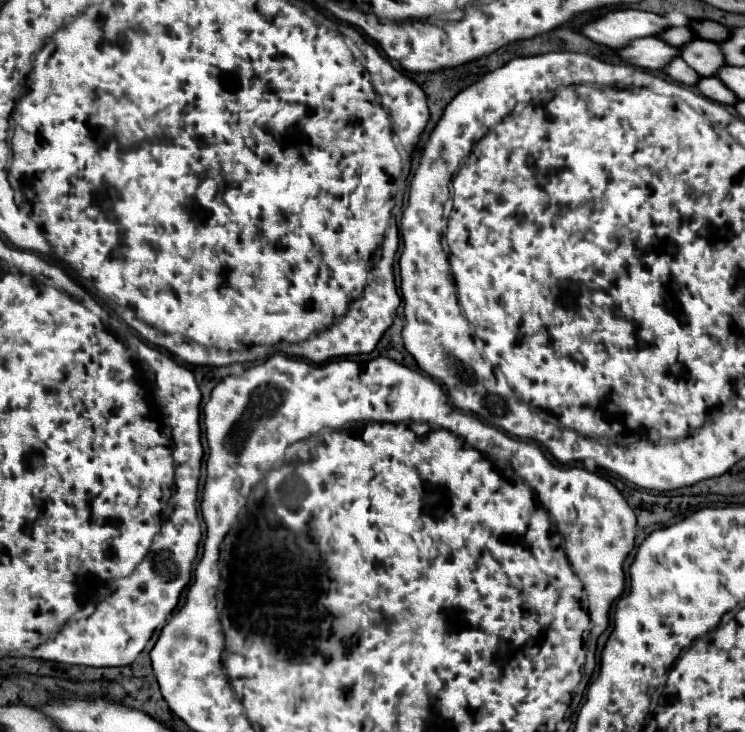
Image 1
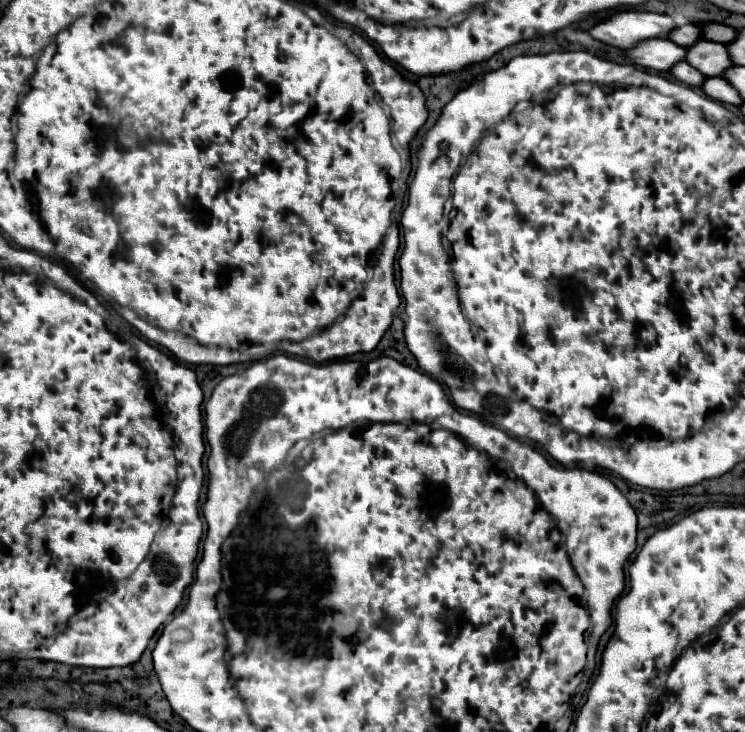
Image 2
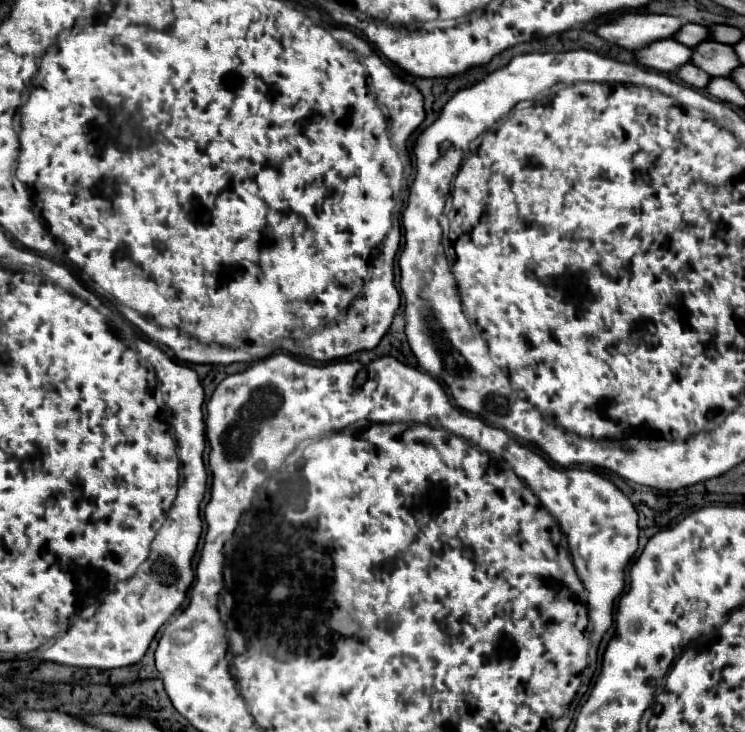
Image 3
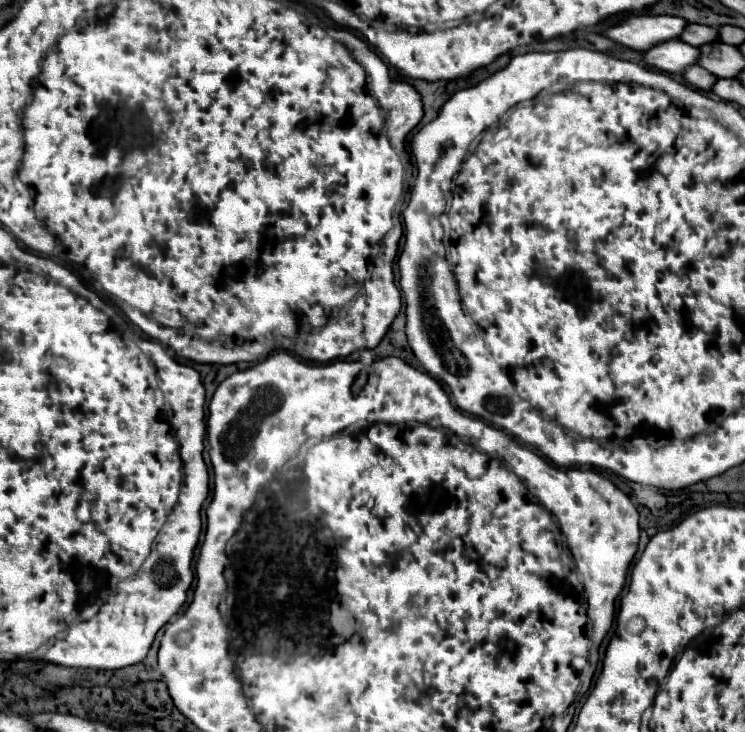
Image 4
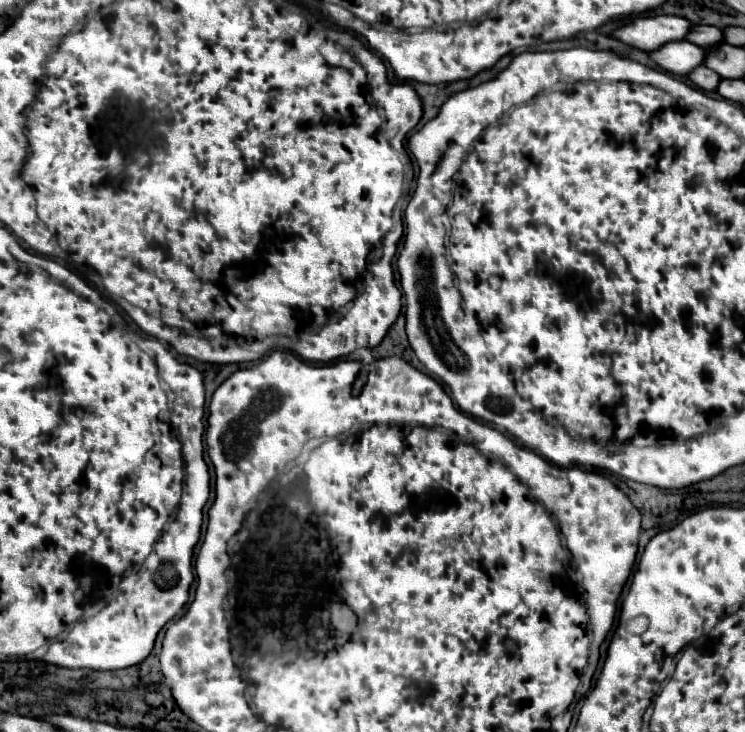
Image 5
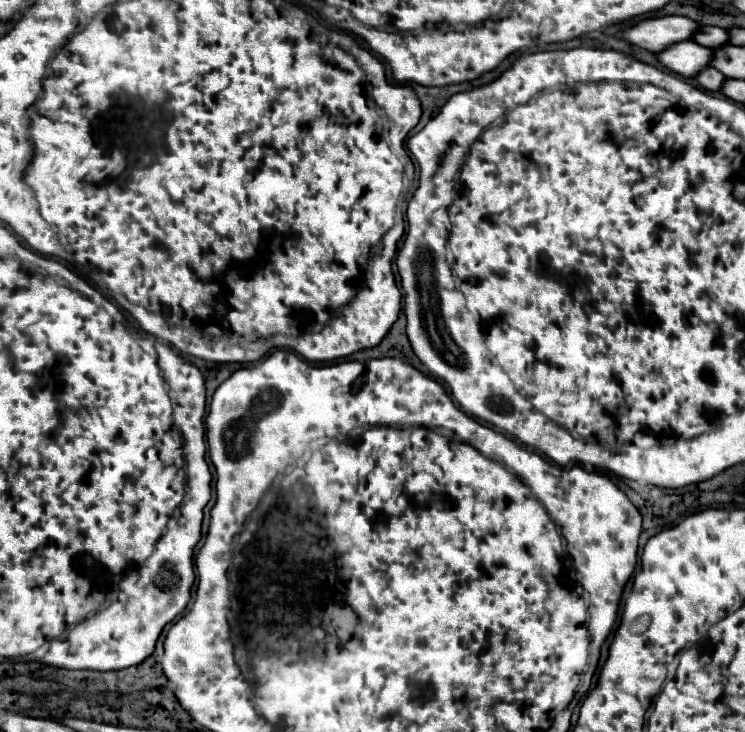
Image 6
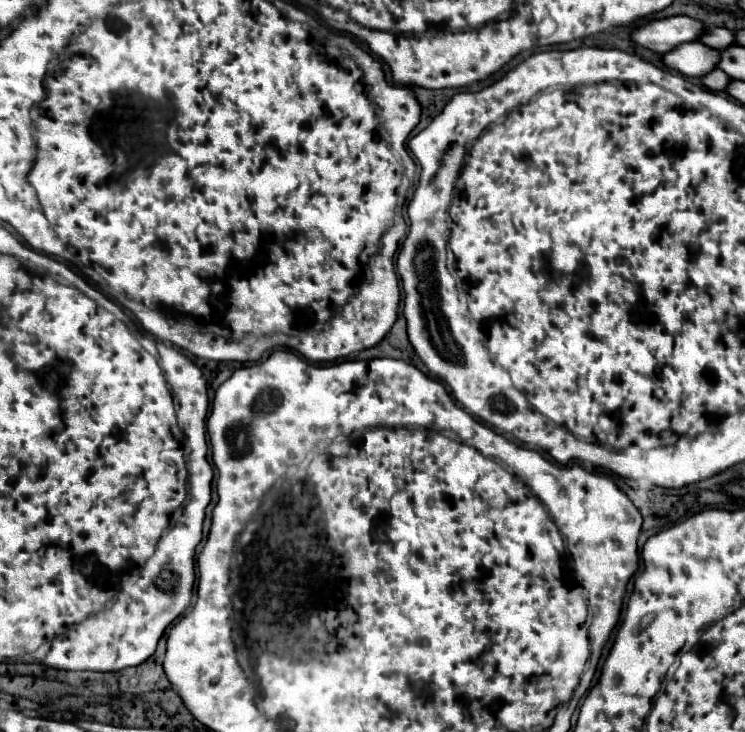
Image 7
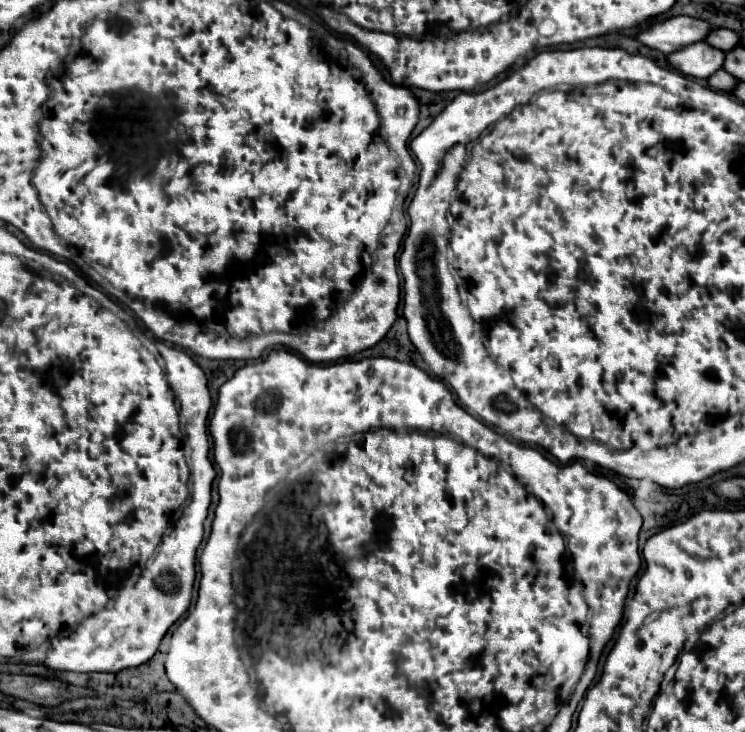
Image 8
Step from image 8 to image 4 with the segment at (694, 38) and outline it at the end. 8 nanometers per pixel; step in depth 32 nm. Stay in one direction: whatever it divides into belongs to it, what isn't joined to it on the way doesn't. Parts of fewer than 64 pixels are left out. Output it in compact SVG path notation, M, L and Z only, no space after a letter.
M632 14L618 26L612 26L604 32L614 42L620 42L628 48L646 52L656 44L678 40L686 28L686 20L678 16L650 16L650 14Z

